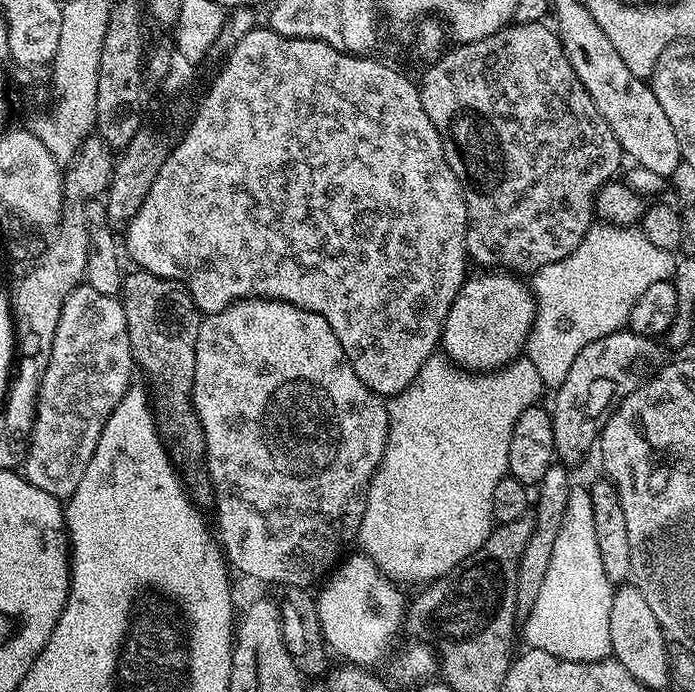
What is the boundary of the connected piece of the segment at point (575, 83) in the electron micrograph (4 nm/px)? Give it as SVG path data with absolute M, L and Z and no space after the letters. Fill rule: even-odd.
M513 22L508 27L490 34L490 38L482 38L478 42L456 44L441 60L436 60L424 72L424 77L418 80L422 110L434 122L434 130L442 138L442 150L446 154L446 162L450 170L454 170L454 178L462 186L462 194L466 198L466 214L468 215L468 229L466 230L466 250L469 261L473 265L481 264L484 270L507 270L512 274L535 274L542 266L550 266L566 254L574 254L578 250L578 242L586 238L586 230L590 230L594 223L596 211L596 191L603 184L609 183L612 176L620 168L622 153L618 138L614 138L614 130L606 126L606 118L598 114L598 106L594 106L594 98L582 86L578 74L574 74L574 66L564 53L560 37L556 35L547 23L519 23Z

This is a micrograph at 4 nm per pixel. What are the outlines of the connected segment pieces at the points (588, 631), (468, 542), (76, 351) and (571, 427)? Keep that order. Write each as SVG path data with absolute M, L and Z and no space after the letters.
M573 487L566 514L562 518L562 528L554 542L554 558L550 558L550 570L546 570L546 582L534 602L532 615L522 624L522 640L528 648L546 650L563 660L574 662L594 662L607 660L612 656L610 646L610 602L614 585L602 570L602 558L598 558L598 541L594 538L594 510L590 506L590 491L587 487Z
M433 354L414 382L387 401L388 441L380 468L368 487L358 544L389 580L424 586L457 568L492 533L494 486L508 475L510 434L522 410L535 408L546 395L534 362L517 358L494 372L469 372L443 354Z
M87 282L79 284L62 306L58 330L54 330L50 362L40 376L36 421L22 465L24 479L38 486L38 490L46 490L46 494L50 494L54 499L67 501L68 497L74 494L74 490L78 490L78 482L82 482L82 474L86 474L90 458L94 458L98 438L102 438L102 430L114 406L118 406L118 402L133 383L132 372L134 373L134 361L123 303L115 296L99 293Z
M627 330L606 334L598 342L590 342L574 358L566 382L555 389L556 401L550 404L552 425L554 426L554 446L556 460L565 466L573 466L600 439L600 432L612 417L622 397L629 396L649 375L648 359L656 348L657 341L647 336L639 336Z

